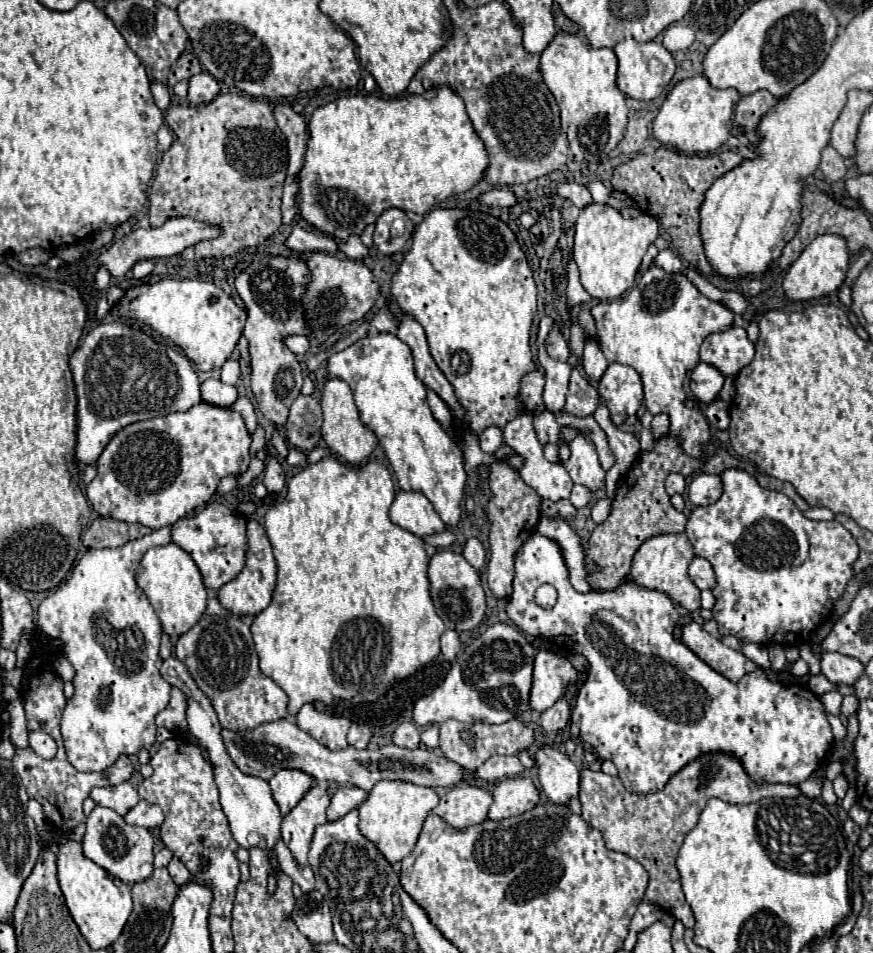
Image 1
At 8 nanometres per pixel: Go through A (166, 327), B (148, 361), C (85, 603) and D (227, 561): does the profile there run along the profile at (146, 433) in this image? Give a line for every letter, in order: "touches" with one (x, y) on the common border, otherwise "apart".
A: apart
B: touches (143, 420)
C: touches (162, 527)
D: touches (192, 513)

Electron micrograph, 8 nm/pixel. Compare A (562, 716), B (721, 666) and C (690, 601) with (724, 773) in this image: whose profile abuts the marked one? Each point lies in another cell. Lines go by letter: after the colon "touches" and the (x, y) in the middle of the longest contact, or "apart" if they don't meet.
A: apart
B: apart
C: apart

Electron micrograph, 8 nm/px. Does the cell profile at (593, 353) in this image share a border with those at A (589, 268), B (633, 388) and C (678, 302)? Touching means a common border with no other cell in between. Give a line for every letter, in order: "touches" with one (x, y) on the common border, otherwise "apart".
A: apart
B: touches (604, 373)
C: touches (603, 352)

